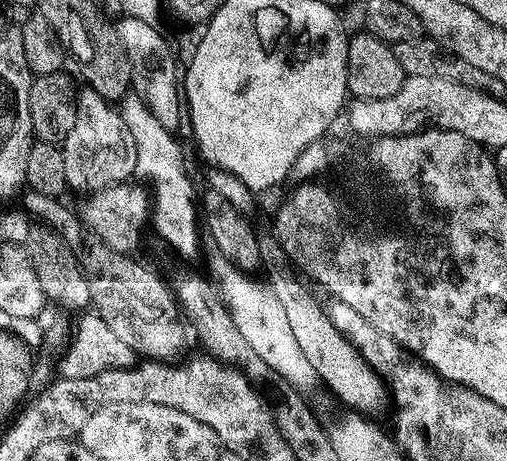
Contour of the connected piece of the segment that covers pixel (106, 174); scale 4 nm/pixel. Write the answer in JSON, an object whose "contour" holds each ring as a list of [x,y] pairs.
{"contour":[[[96,91],[78,92],[73,129],[61,143],[63,158],[67,160],[67,179],[73,187],[88,187],[89,192],[96,193],[115,183],[126,183],[135,175],[137,156],[132,134],[122,114],[111,107],[114,106]]]}

